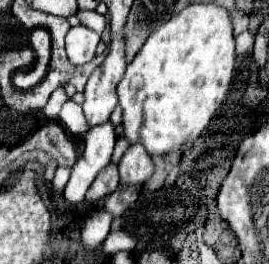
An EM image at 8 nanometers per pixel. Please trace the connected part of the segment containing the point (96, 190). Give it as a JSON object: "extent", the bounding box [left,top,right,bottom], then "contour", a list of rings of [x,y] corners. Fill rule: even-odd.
{"extent":[85,162,119,204],"contour":[[[109,162],[107,168],[103,172],[99,172],[99,176],[93,180],[93,184],[89,186],[89,192],[85,196],[85,200],[89,204],[97,202],[97,200],[103,200],[109,192],[113,192],[113,188],[119,186],[119,168],[117,164]]]}

